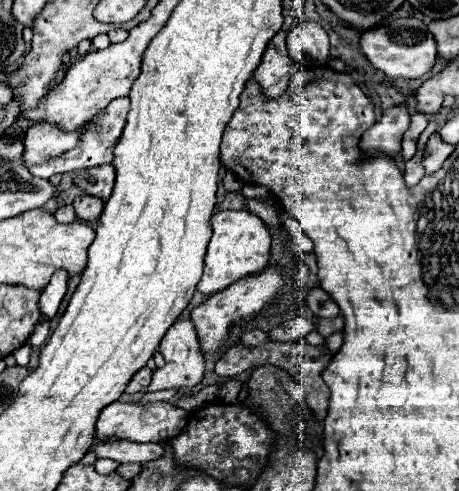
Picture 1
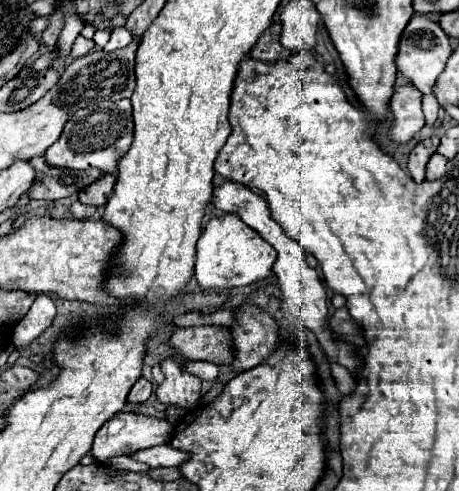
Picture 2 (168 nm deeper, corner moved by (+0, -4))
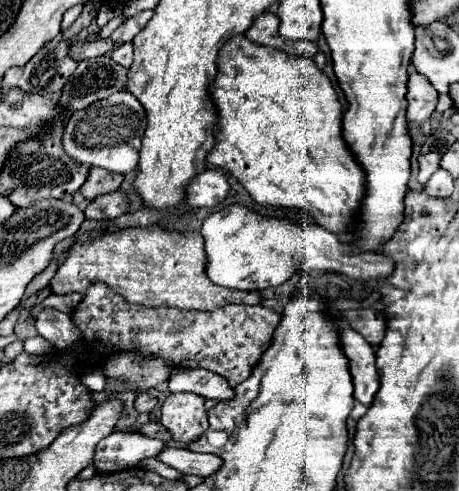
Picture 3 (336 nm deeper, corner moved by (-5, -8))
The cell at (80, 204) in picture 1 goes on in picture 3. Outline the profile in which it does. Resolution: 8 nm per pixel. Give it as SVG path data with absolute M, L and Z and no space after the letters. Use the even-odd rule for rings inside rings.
M90 168L90 176L86 180L86 184L82 184L80 192L82 196L94 200L102 194L110 194L110 192L116 192L122 184L124 176L122 174L114 174L114 172L106 172L102 168Z

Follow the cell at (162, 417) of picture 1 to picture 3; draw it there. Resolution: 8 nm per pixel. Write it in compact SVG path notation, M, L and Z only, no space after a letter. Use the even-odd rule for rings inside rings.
M112 432L98 442L94 466L98 474L136 468L144 458L158 456L164 444L138 432Z

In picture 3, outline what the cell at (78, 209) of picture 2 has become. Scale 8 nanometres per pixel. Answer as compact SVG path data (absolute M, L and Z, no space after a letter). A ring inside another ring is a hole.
M116 190L114 194L104 194L104 196L96 198L84 210L84 214L90 220L114 220L114 218L126 214L128 210L130 210L130 198L122 190Z

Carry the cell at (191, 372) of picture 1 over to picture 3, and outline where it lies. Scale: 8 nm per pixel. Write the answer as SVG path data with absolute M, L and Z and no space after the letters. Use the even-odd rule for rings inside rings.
M190 392L170 394L162 406L160 424L170 432L172 440L182 446L198 440L208 430L208 416L202 396Z

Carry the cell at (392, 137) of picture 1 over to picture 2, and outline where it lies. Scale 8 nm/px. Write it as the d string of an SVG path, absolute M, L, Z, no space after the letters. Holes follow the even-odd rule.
M403 86L399 88L389 102L393 122L389 128L389 140L397 146L407 144L423 126L423 112L421 112L421 92L417 88Z

